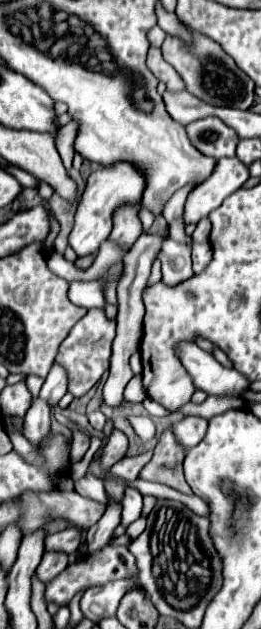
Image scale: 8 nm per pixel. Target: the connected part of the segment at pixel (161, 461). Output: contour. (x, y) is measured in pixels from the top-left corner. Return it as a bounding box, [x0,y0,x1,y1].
[139,429,191,495]

